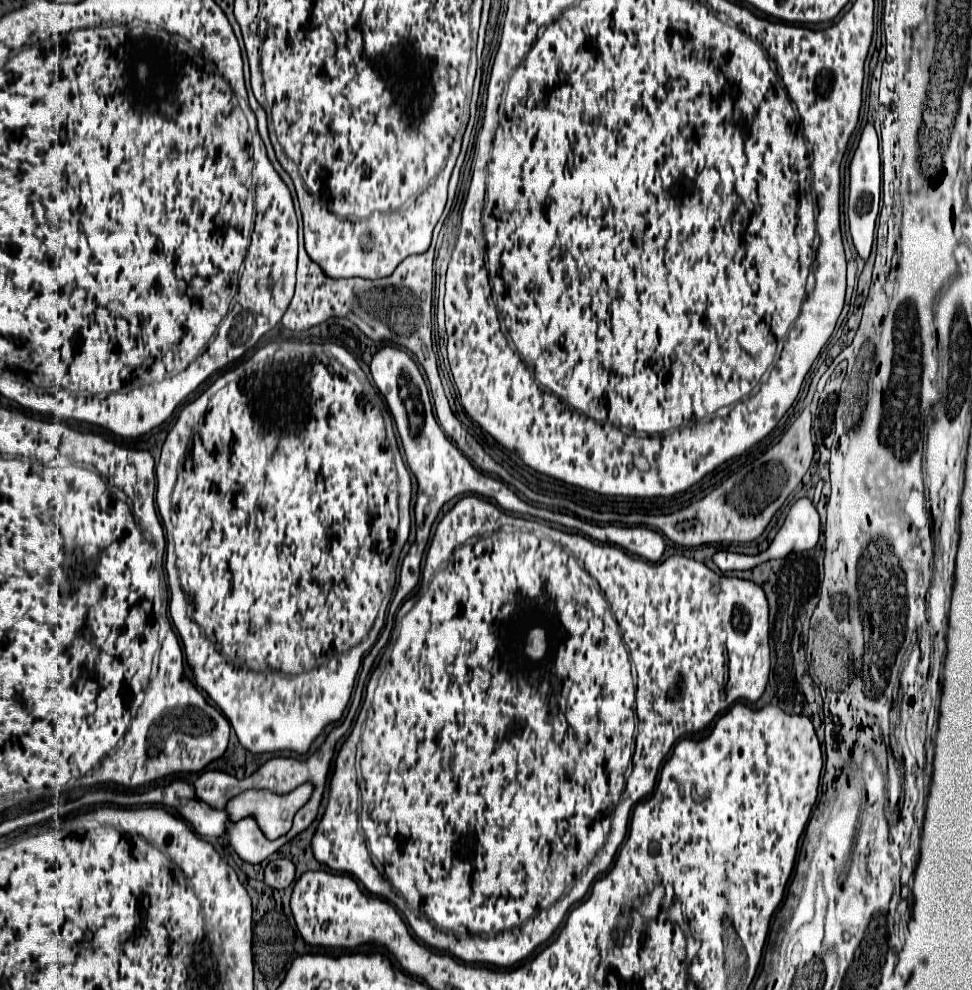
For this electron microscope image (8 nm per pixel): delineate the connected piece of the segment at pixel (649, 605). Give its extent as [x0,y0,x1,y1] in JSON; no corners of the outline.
[313,497,771,967]

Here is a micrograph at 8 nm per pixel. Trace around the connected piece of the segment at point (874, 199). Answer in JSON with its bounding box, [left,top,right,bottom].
[849,123,881,259]

